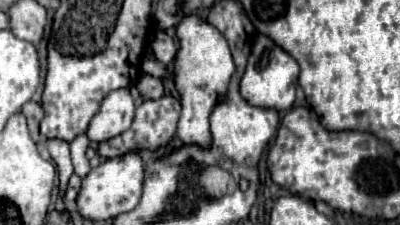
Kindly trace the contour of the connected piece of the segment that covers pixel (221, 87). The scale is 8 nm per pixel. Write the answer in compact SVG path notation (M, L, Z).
M186 16L186 20L178 24L178 38L180 38L180 50L176 54L176 70L174 70L174 82L180 90L180 100L182 100L178 138L184 144L210 148L212 136L210 136L208 116L218 96L224 94L228 88L230 76L234 72L234 62L226 38L216 28L210 28L210 24L206 24L198 16Z

